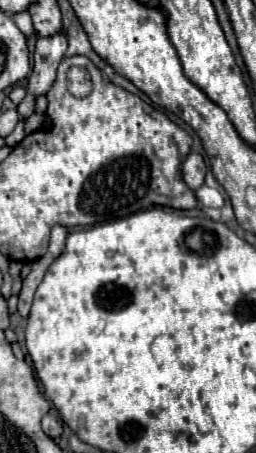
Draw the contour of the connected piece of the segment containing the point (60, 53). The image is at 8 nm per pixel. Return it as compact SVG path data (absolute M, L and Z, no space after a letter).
M56 34L52 38L40 38L34 50L34 70L28 78L26 98L18 104L18 114L28 118L34 112L38 96L46 96L56 80L56 68L66 52L66 36Z

